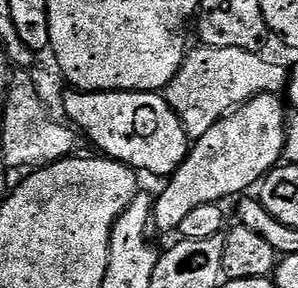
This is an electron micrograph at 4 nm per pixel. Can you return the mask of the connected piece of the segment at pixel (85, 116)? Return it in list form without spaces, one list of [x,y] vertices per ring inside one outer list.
[[[68,90],[64,96],[64,112],[73,120],[81,133],[88,132],[88,136],[97,144],[99,151],[107,159],[120,160],[137,173],[149,172],[152,176],[167,178],[179,170],[182,162],[190,151],[190,135],[184,129],[176,111],[168,105],[167,99],[160,92],[82,92]]]

